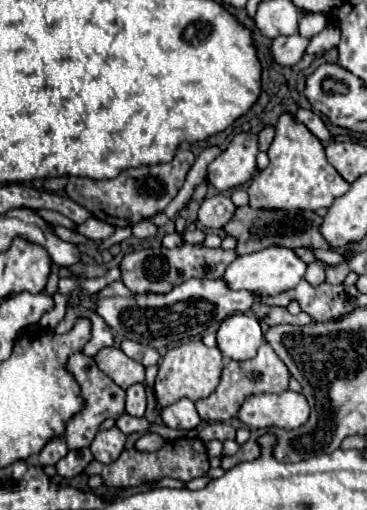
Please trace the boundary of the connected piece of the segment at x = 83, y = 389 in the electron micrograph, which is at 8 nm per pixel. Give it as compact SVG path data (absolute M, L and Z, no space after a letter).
M84 351L72 353L66 361L66 369L68 373L76 379L76 383L80 385L80 397L84 401L84 407L80 413L76 413L68 423L66 423L66 443L68 449L82 449L82 447L90 447L92 439L96 437L100 425L104 419L108 417L120 417L120 413L124 413L124 389L120 389L108 375L104 375L96 361L92 357L88 357Z

